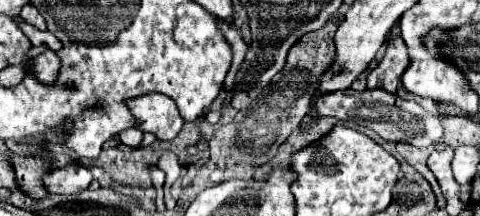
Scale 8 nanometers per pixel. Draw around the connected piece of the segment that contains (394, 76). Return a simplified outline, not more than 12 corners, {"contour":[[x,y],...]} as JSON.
{"contour":[[399,27],[387,37],[387,53],[369,73],[369,89],[395,93],[409,63]]}

